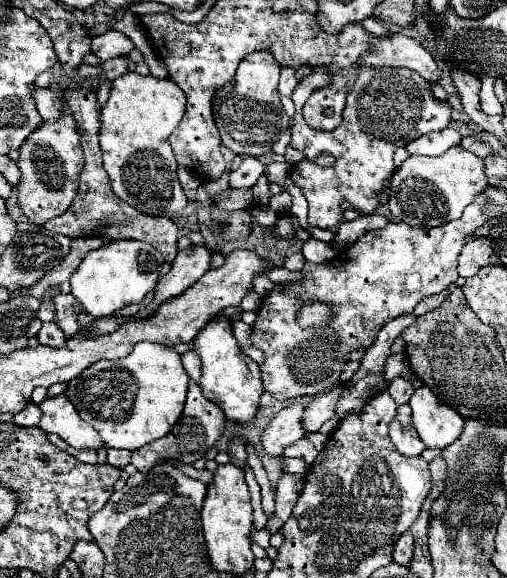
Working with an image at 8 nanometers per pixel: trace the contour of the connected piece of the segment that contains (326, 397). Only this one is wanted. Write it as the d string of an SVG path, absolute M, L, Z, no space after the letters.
M338 382L334 388L326 390L324 394L316 396L306 412L304 412L304 430L310 434L310 432L318 432L320 426L330 420L334 416L334 410L336 410L336 400L340 400L340 392L344 392L344 382Z

